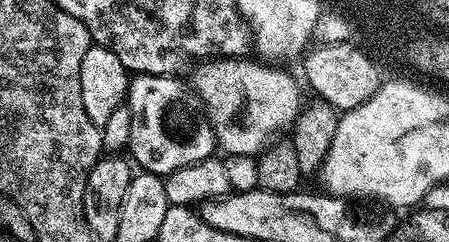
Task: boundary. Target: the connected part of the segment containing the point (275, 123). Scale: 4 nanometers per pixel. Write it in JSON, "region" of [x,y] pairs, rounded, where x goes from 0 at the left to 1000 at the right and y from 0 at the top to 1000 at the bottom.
{"region":[[[555,236],[499,240],[499,264],[483,248],[454,248],[454,281],[430,293],[428,364],[445,364],[437,393],[439,417],[459,434],[454,471],[477,533],[477,579],[488,624],[503,636],[552,636],[575,645],[595,607],[601,566],[617,537],[648,517],[677,430],[677,401],[664,376],[664,339],[646,306],[635,306],[610,264],[586,264],[581,252],[555,256]]]}

